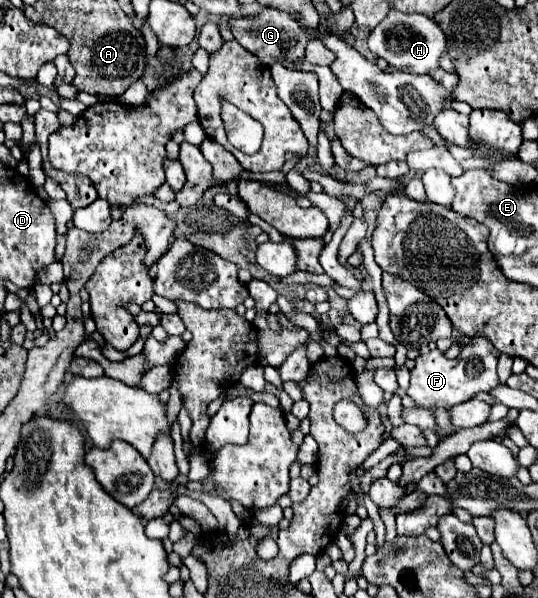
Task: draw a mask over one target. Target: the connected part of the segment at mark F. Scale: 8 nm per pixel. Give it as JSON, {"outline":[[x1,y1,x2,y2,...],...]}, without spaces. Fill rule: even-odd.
{"outline":[[474,337,474,347,468,347,462,351,460,357,448,359,438,349,424,351,418,359,414,369,410,371,410,387,408,395,422,407,452,407,462,401,472,399,480,391,492,391,500,385,498,373,496,373,496,361,498,361,498,349,484,337]]}

